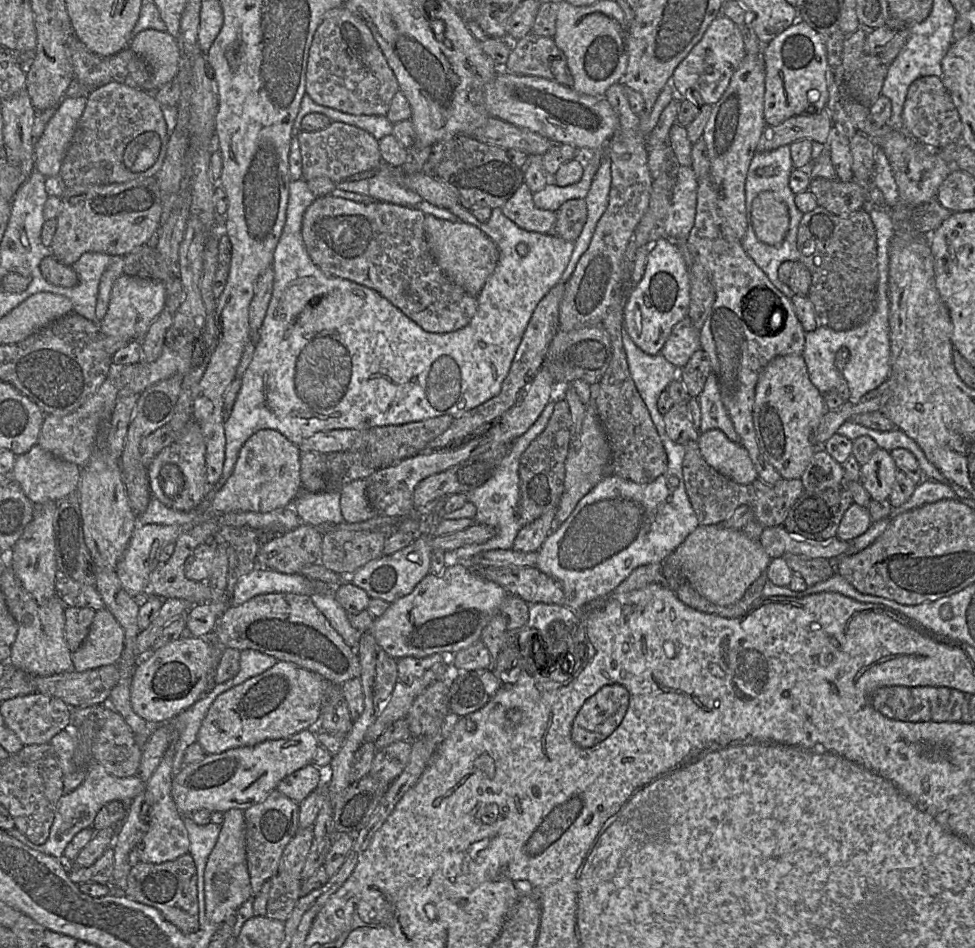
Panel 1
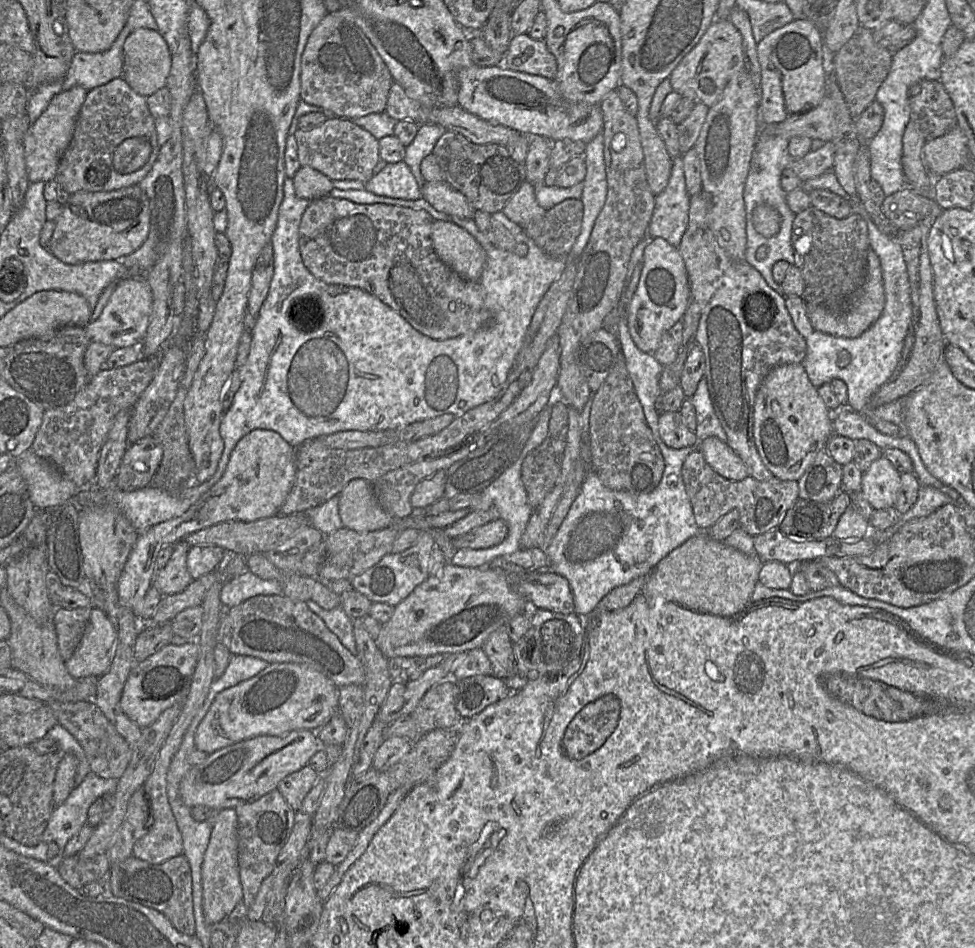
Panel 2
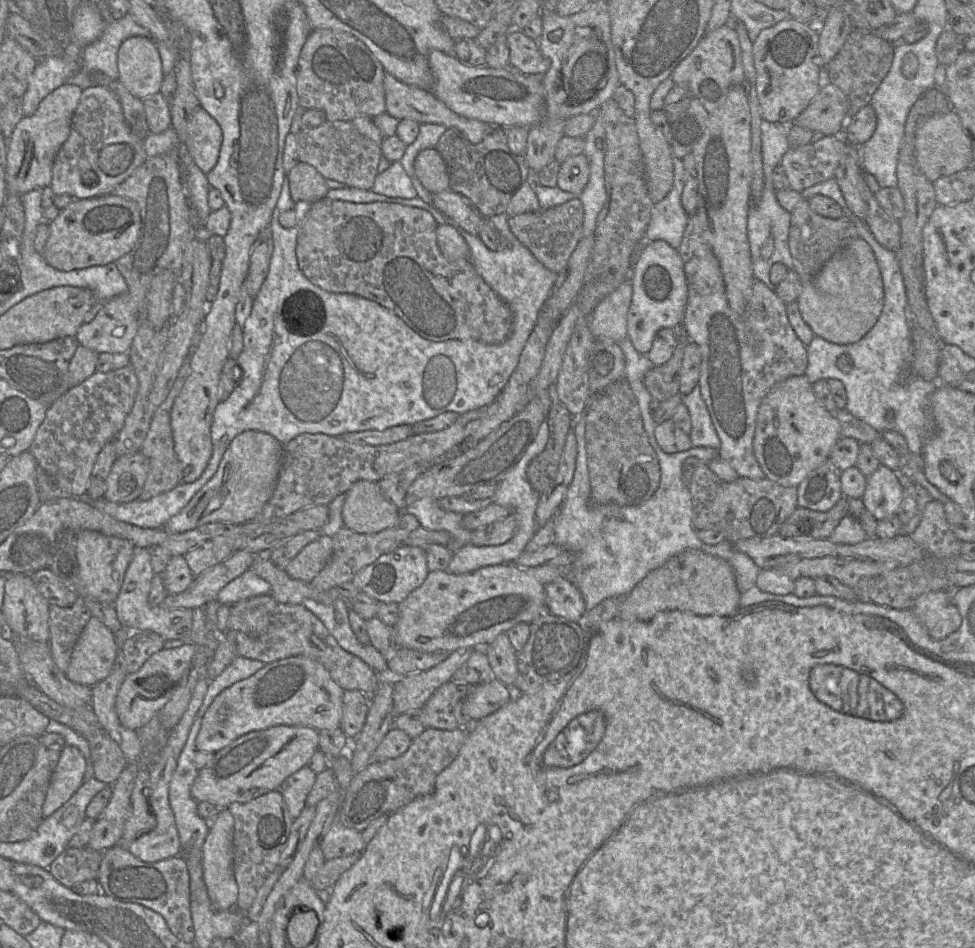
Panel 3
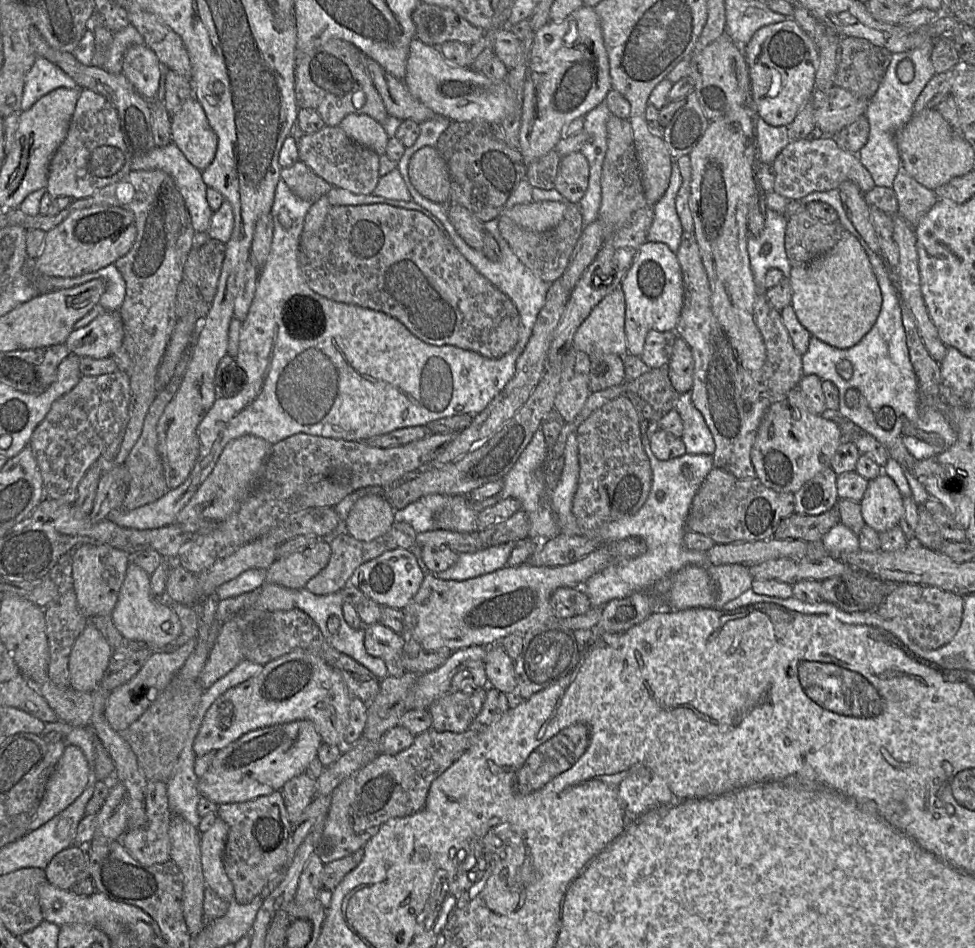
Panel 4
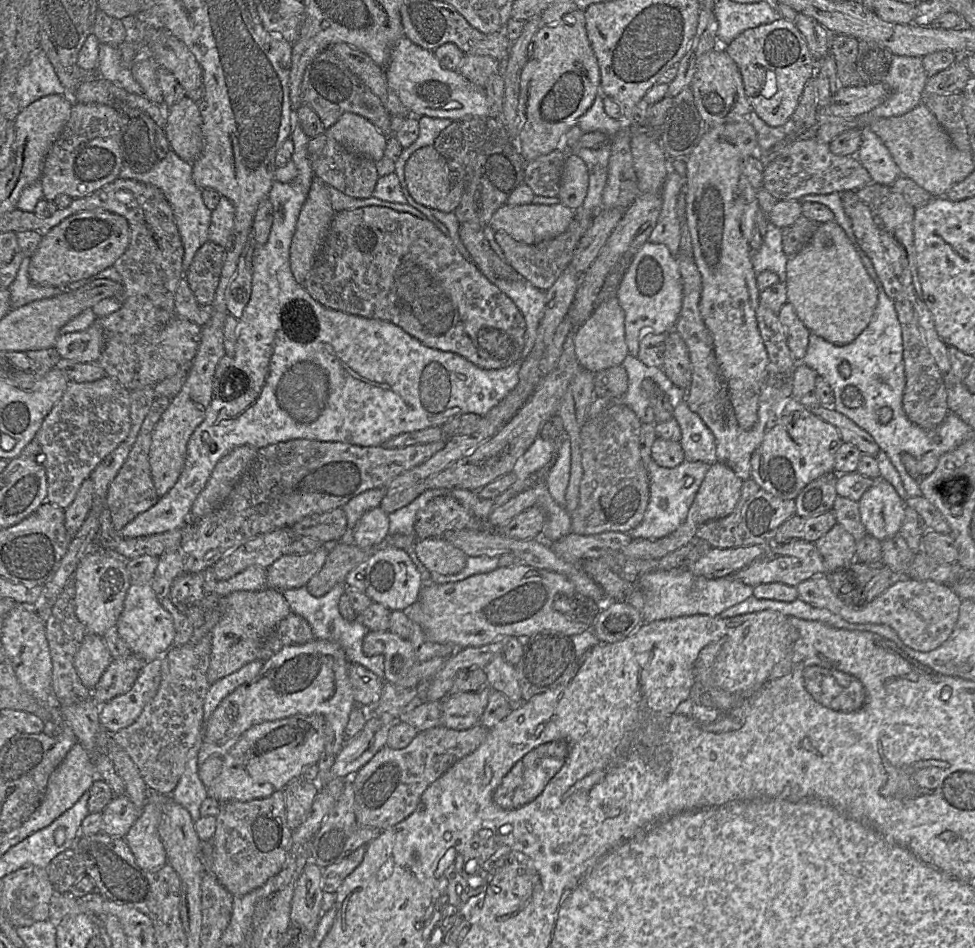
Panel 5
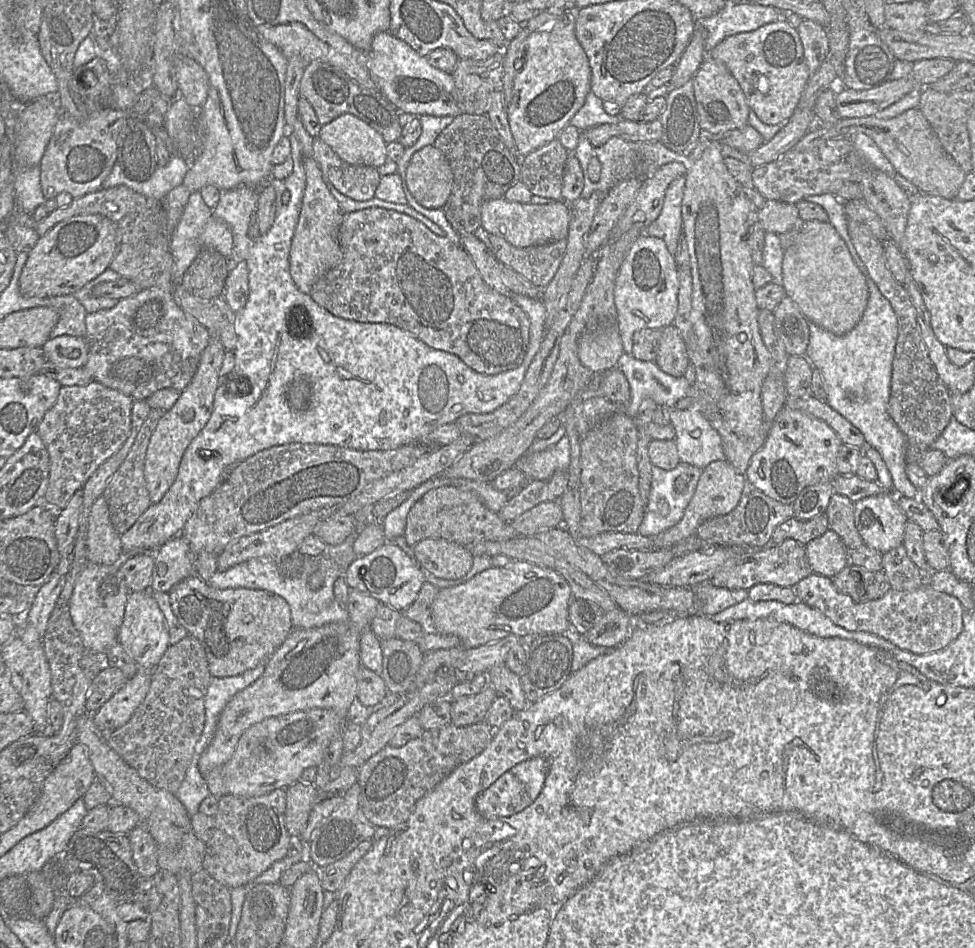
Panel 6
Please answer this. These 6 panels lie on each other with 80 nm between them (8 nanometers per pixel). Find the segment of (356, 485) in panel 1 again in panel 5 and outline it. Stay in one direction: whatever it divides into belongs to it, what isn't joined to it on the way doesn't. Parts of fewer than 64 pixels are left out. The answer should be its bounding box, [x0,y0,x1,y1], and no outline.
[354,506,389,548]

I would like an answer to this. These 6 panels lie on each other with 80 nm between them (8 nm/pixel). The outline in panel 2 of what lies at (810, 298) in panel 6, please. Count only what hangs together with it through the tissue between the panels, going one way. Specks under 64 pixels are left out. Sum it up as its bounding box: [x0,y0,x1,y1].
[808,248,885,338]

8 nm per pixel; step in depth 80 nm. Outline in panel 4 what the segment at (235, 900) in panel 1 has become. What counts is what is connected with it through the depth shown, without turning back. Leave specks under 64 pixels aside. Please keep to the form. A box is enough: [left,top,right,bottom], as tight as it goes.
[200,817,234,902]

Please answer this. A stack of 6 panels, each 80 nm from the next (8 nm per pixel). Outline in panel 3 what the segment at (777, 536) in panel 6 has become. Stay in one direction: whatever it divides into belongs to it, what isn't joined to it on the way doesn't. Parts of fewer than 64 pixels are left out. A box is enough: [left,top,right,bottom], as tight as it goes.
[778,496,848,539]

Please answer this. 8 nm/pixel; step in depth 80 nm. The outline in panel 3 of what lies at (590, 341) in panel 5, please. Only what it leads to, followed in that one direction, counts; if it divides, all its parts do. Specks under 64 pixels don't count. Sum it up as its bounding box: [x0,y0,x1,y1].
[588,280,632,343]

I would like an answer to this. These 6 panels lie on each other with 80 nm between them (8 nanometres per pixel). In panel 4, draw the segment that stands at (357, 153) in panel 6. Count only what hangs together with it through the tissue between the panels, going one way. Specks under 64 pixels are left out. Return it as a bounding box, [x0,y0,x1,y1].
[338,114,389,155]

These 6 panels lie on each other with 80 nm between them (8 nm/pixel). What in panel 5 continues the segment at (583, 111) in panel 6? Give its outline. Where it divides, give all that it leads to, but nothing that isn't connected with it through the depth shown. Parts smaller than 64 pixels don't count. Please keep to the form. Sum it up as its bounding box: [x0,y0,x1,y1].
[577,94,625,140]

